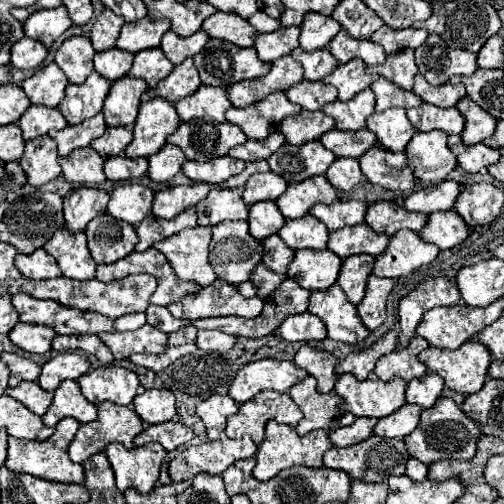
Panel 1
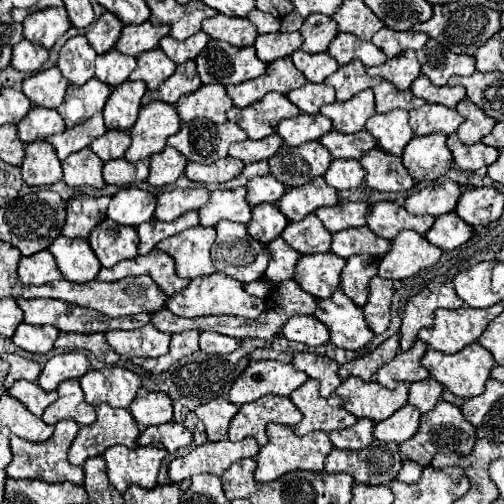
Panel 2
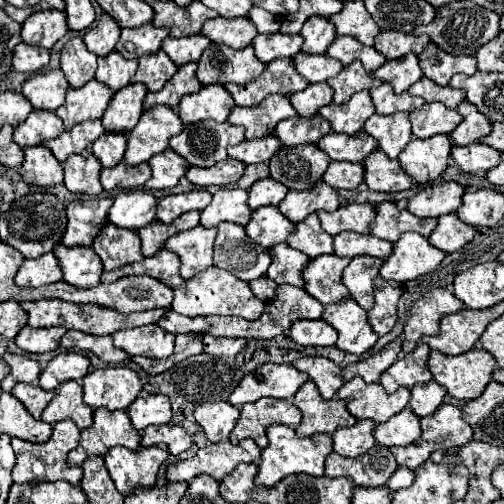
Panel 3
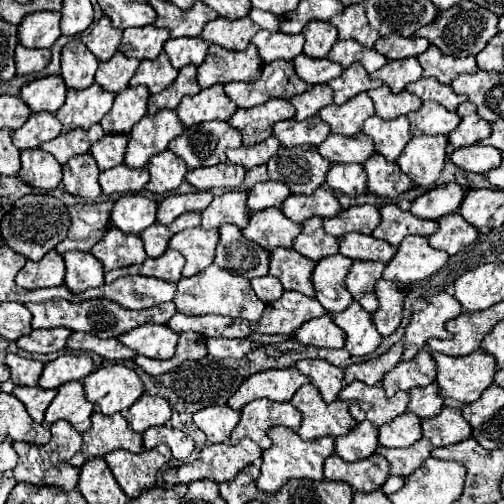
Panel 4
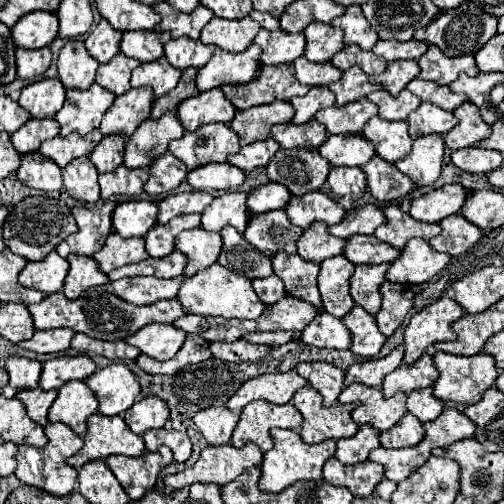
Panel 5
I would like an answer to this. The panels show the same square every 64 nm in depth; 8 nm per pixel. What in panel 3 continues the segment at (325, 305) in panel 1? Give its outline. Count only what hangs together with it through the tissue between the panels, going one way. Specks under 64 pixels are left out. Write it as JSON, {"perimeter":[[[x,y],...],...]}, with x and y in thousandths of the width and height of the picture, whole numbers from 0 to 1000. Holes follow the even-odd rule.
{"perimeter":[[[698,591],[647,603],[635,631],[671,659],[667,690],[683,698],[722,702],[750,675],[726,635],[726,615],[714,611]]]}

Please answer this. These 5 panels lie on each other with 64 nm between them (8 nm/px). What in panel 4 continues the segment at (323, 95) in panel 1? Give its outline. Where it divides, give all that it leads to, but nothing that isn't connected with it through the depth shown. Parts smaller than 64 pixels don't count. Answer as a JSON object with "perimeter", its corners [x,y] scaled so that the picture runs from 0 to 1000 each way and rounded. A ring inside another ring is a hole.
{"perimeter":[[[627,167],[615,179],[607,179],[603,187],[579,190],[575,202],[587,214],[587,234],[607,238],[615,230],[627,230],[635,214],[659,206],[659,179],[651,167]]]}

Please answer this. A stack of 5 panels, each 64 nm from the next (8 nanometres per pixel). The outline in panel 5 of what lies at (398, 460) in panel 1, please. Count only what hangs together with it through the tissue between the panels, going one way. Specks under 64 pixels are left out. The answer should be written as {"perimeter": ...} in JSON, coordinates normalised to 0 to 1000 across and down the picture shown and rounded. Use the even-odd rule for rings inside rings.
{"perimeter":[[[655,909],[643,921],[643,952],[667,964],[687,964],[702,984],[730,984],[762,948],[762,925],[746,917],[714,917],[706,925],[683,925],[671,909]]]}

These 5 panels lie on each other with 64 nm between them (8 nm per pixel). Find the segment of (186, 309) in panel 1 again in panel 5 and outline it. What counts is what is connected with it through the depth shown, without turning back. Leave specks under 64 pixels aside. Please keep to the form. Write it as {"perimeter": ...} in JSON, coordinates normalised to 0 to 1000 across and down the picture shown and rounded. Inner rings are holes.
{"perimeter":[[[421,524],[409,536],[369,552],[353,575],[353,595],[369,623],[397,623],[397,627],[440,627],[440,631],[472,631],[472,635],[504,635],[528,611],[492,552],[464,544],[437,524]]]}

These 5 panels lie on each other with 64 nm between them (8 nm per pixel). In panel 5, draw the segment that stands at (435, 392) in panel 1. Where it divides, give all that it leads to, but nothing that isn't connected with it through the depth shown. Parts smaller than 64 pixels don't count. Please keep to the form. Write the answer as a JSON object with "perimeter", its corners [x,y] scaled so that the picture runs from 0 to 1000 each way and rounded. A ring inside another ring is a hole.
{"perimeter":[[[841,770],[841,774],[821,774],[810,782],[810,798],[806,810],[813,821],[821,821],[833,837],[853,837],[865,833],[865,825],[873,825],[873,817],[881,813],[877,798],[869,790],[861,790],[857,770]]]}

